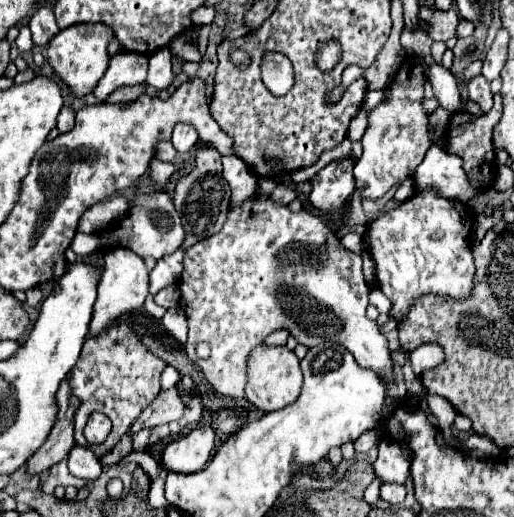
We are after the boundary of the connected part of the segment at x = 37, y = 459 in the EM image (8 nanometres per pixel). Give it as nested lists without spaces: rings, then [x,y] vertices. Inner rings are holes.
[[[63,382],[57,392],[57,420],[41,444],[41,448],[27,460],[25,474],[41,476],[53,464],[61,462],[73,448],[73,412],[79,406],[79,398],[75,398],[69,390],[69,384]]]

